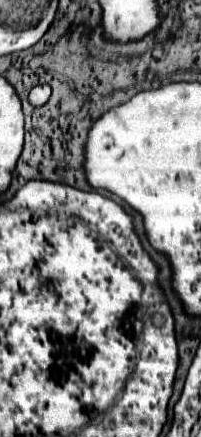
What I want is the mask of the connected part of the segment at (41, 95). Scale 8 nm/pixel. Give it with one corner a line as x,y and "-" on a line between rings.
41,84
41,86
35,86
31,92
29,92
29,104
39,108
39,106
45,106
47,100
51,96
51,88
47,84

